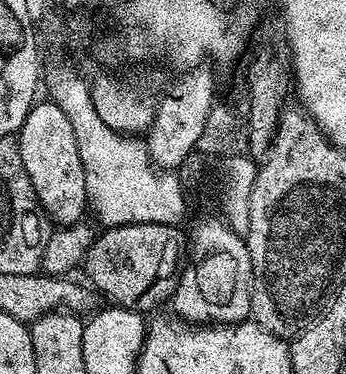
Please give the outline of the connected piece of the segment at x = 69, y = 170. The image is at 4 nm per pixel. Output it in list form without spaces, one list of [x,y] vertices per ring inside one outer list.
[[[37,102],[26,114],[26,122],[18,133],[18,143],[22,166],[26,166],[26,174],[30,174],[30,182],[38,194],[38,202],[43,206],[49,221],[60,226],[81,223],[85,219],[84,211],[89,211],[90,205],[86,194],[86,174],[82,170],[82,157],[78,155],[78,142],[70,127],[70,118],[66,118],[66,114],[62,114],[62,110],[54,102]]]

